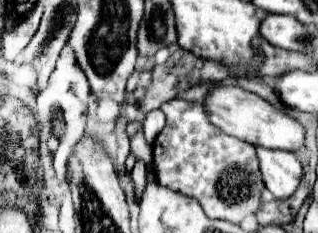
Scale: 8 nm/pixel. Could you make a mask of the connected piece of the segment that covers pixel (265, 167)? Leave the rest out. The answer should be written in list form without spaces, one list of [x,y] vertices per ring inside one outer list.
[[[258,148],[256,154],[260,160],[260,174],[264,186],[274,194],[274,198],[284,200],[292,196],[302,178],[302,164],[294,152],[280,152]]]

